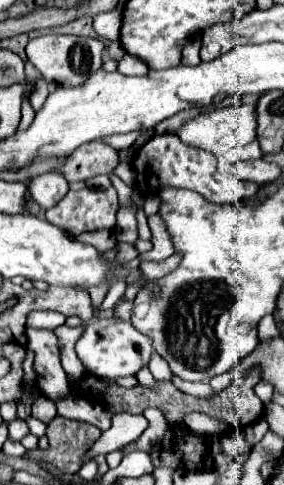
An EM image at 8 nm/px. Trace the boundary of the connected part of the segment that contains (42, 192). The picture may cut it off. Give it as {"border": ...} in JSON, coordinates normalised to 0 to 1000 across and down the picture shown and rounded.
{"border":[[[211,355],[134,359],[106,371],[106,400],[141,421],[141,429],[183,429],[239,396],[239,375]]]}

